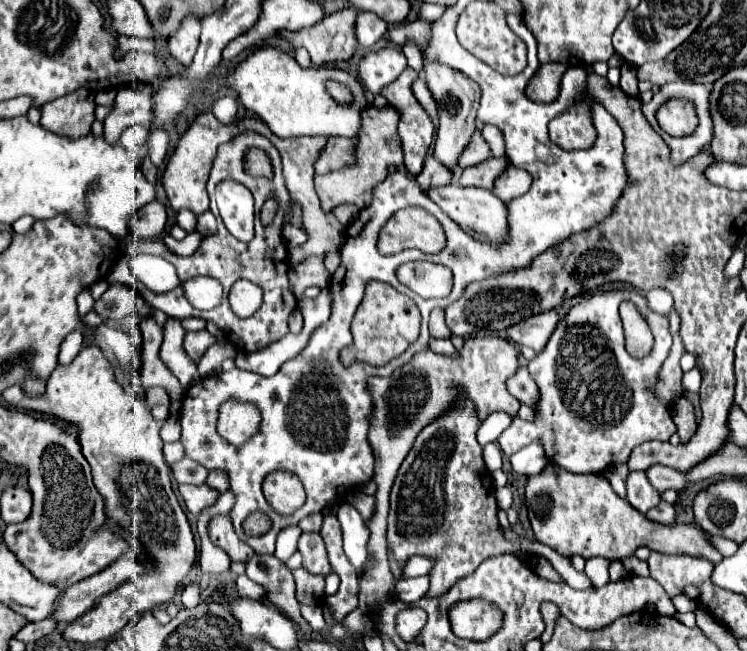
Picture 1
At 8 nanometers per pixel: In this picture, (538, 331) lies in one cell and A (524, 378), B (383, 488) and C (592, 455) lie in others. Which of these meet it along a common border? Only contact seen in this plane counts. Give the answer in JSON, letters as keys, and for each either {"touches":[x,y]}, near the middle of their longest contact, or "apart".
{"A":"apart","B":{"touches":[510,340]},"C":{"touches":[550,335]}}

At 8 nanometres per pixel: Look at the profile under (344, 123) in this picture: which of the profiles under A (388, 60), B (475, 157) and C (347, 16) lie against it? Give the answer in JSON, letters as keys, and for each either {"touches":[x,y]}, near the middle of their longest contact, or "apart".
{"A":{"touches":[360,81]},"B":"apart","C":{"touches":[323,65]}}

